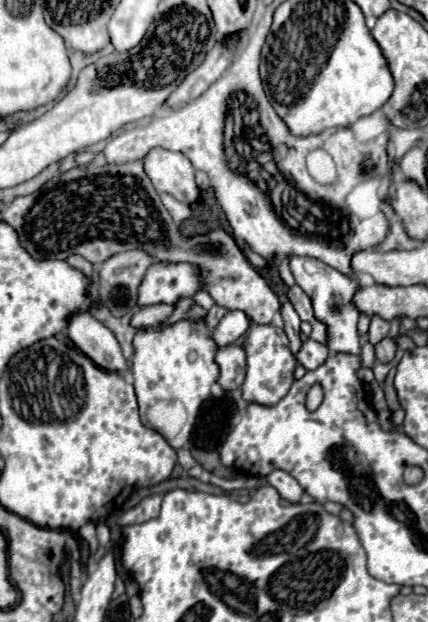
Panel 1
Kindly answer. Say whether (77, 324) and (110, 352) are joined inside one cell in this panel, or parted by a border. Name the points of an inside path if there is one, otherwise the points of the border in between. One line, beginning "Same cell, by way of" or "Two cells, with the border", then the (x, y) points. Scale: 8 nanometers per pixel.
Same cell, by way of (95, 333)

